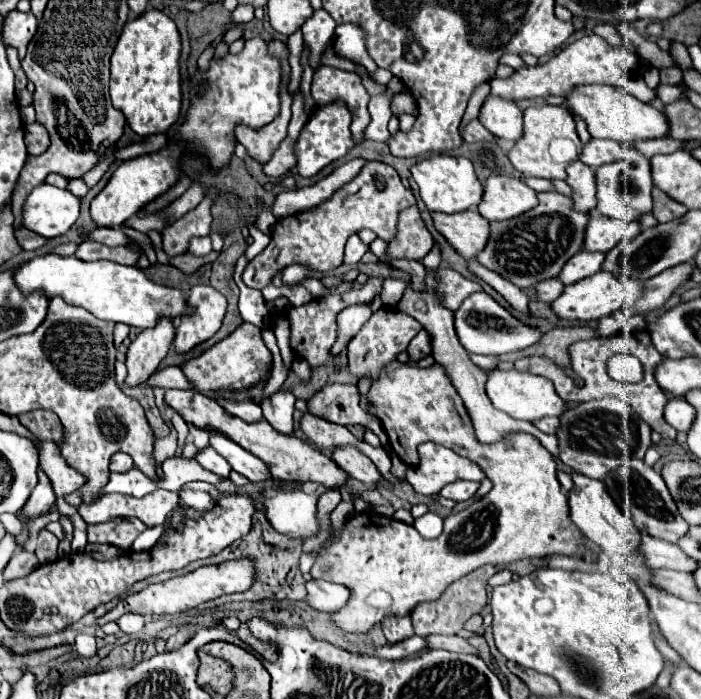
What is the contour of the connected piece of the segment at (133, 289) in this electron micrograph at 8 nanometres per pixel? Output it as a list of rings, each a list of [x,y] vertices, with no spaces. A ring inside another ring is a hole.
[[[44,253],[24,261],[14,271],[14,281],[24,295],[32,295],[40,291],[48,299],[62,297],[66,303],[88,309],[98,319],[114,321],[116,323],[113,331],[115,347],[121,345],[129,336],[131,327],[128,325],[146,329],[146,327],[154,327],[160,315],[180,317],[186,311],[186,299],[178,289],[152,283],[138,267],[120,265],[104,259],[82,261],[76,255],[64,257],[56,253]]]

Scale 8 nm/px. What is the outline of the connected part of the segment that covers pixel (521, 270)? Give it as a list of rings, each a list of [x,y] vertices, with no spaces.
[[[558,191],[538,195],[538,207],[510,221],[490,223],[490,239],[486,249],[476,257],[484,267],[500,273],[518,287],[530,287],[544,279],[556,277],[564,263],[584,247],[584,227],[592,215],[584,215],[572,207],[572,199]]]

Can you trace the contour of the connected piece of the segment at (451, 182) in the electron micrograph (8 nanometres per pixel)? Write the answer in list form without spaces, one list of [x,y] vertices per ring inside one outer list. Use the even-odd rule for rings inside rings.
[[[434,155],[416,163],[412,169],[412,177],[420,187],[420,197],[430,211],[440,213],[458,213],[466,209],[476,209],[484,195],[484,187],[478,181],[472,163],[466,157],[450,157],[450,155]]]

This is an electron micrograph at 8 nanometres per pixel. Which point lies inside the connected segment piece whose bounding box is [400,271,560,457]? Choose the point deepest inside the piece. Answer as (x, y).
(491, 424)

